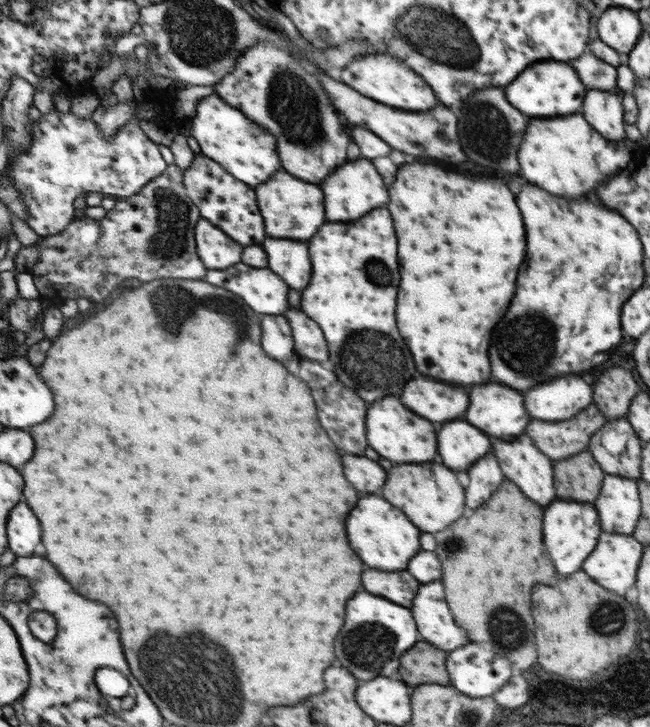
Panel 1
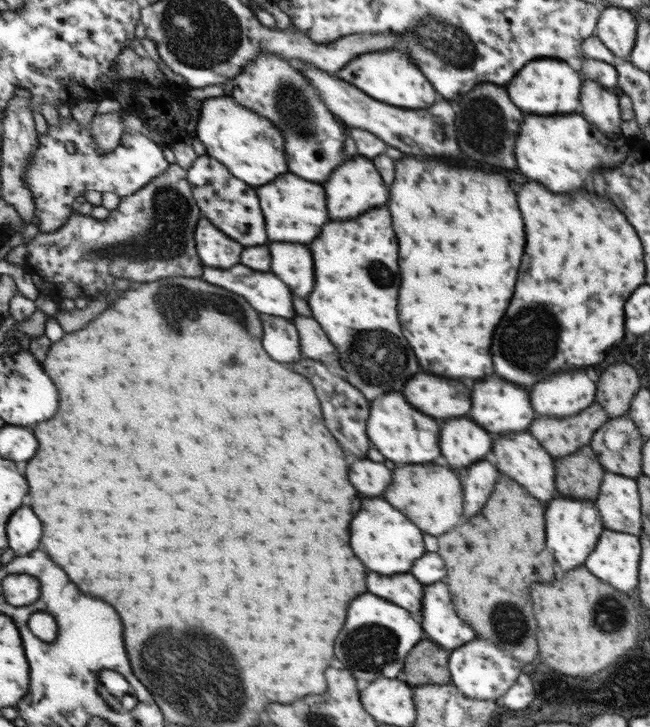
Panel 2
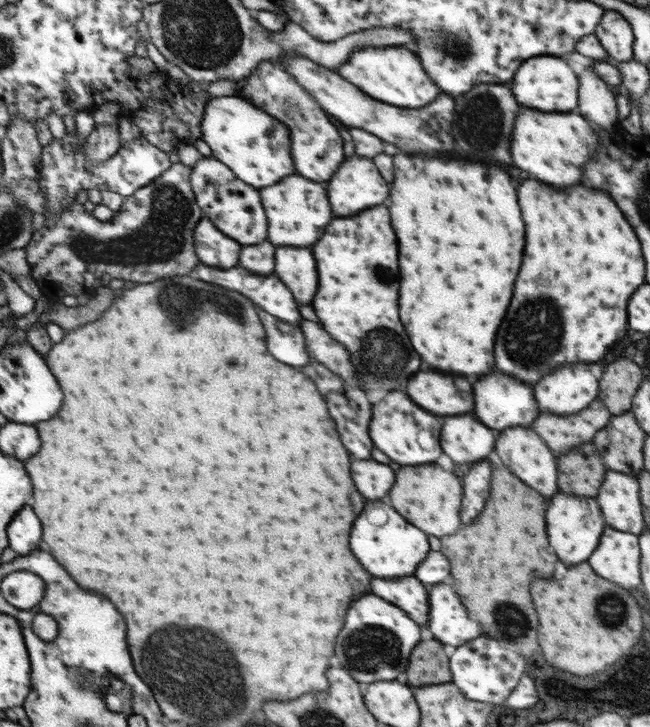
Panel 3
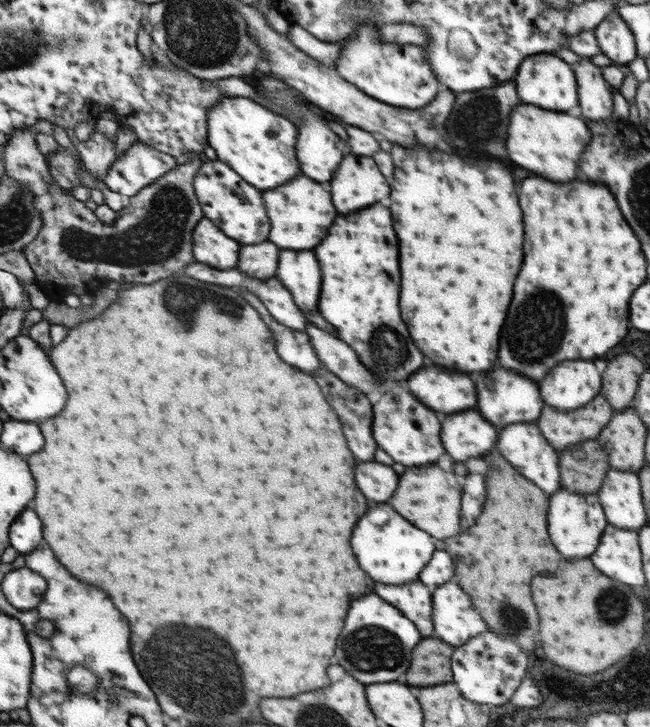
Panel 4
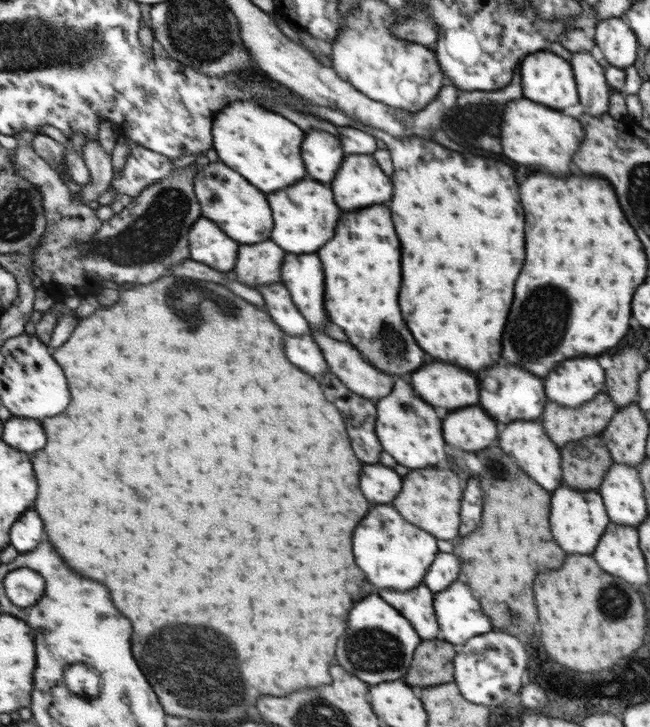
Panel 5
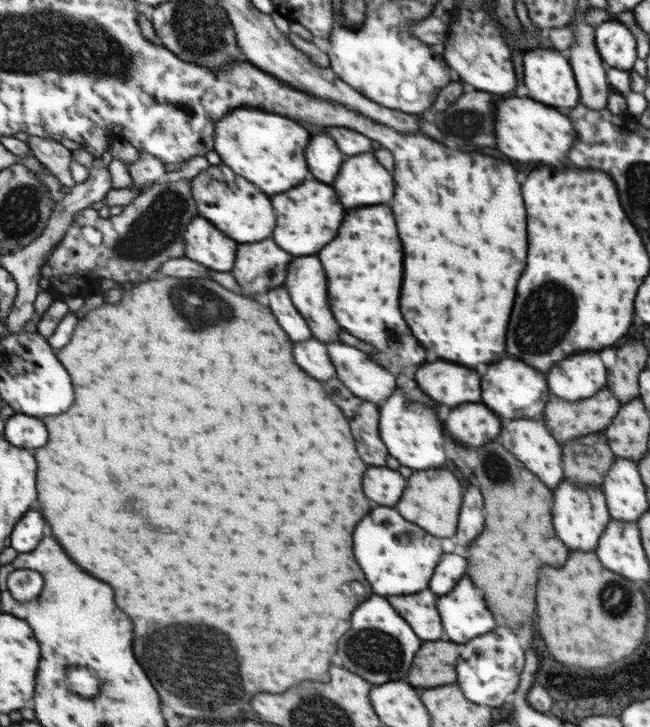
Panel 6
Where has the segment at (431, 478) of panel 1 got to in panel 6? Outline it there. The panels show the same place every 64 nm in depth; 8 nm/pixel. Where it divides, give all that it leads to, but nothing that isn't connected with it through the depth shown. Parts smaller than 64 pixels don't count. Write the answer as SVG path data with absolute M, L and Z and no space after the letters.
M427 470L427 472L413 472L407 480L411 480L411 484L407 484L407 496L403 496L403 500L399 500L399 504L395 504L395 510L401 518L407 520L424 529L431 536L439 536L439 538L449 538L457 534L457 512L459 512L459 504L461 504L461 482L449 472L449 470Z

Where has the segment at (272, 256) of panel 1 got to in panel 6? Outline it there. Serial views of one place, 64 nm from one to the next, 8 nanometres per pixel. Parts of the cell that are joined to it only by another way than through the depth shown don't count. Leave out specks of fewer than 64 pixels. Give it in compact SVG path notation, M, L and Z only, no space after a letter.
M315 256L295 258L295 264L291 264L291 276L287 276L287 288L295 307L310 324L312 338L323 344L339 341L339 326L335 324L325 300L325 276Z

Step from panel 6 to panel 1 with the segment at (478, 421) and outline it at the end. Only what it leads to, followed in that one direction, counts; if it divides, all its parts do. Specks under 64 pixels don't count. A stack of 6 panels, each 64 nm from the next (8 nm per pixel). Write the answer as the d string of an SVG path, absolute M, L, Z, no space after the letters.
M463 420L447 422L439 430L439 458L447 468L465 472L477 458L487 454L487 450L487 438Z

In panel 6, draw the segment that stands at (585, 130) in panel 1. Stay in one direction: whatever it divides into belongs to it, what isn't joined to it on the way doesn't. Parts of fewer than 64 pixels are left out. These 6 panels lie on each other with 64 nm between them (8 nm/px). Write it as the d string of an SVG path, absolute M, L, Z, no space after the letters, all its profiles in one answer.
M507 98L495 102L495 140L501 154L517 162L537 162L539 166L563 168L563 160L575 142L575 130L567 116L529 98Z

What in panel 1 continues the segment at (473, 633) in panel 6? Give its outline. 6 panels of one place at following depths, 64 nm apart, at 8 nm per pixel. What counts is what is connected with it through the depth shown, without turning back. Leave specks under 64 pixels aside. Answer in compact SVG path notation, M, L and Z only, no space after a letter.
M431 581L431 584L419 583L419 596L415 596L415 604L411 604L411 612L415 612L415 620L419 620L419 636L427 644L435 644L435 648L443 648L443 652L452 652L462 647L469 638L453 624L445 602L437 596L443 596L443 586Z

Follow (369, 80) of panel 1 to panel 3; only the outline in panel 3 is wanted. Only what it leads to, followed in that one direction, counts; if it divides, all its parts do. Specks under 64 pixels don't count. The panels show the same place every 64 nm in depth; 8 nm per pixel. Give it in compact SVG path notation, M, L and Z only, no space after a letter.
M410 45L357 48L349 54L347 62L341 64L335 71L358 89L362 89L367 96L374 97L375 100L383 100L385 104L397 106L397 108L425 107L441 94L438 85L423 69L422 60Z

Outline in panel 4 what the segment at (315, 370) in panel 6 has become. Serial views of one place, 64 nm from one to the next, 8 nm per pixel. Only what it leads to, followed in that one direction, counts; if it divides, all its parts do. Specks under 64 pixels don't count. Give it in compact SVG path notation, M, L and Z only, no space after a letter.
M269 309L263 310L262 314L263 320L267 320L267 324L271 324L271 330L276 332L275 344L279 344L279 356L283 356L287 364L297 366L305 372L319 370L322 362L311 344L311 336L306 331L296 331L282 325L271 315Z

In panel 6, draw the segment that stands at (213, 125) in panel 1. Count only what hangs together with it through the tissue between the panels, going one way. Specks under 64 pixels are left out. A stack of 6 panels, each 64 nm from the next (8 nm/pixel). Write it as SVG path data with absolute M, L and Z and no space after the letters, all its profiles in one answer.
M245 106L233 109L227 120L219 121L219 132L215 134L215 150L221 162L259 184L267 194L287 192L311 176L305 160L307 144L309 132L291 118Z

